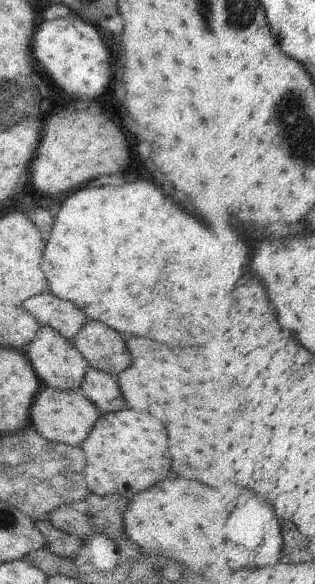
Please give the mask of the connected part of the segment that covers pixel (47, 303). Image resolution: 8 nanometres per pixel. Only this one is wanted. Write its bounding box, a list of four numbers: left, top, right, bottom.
[23,290,89,342]

